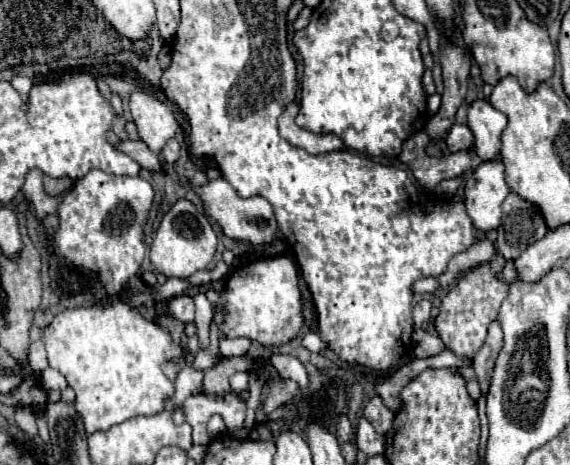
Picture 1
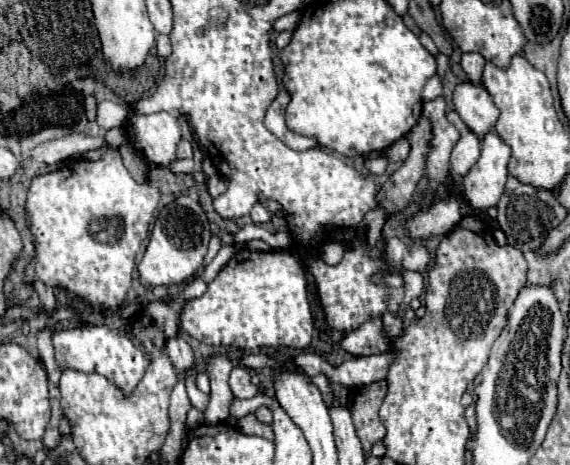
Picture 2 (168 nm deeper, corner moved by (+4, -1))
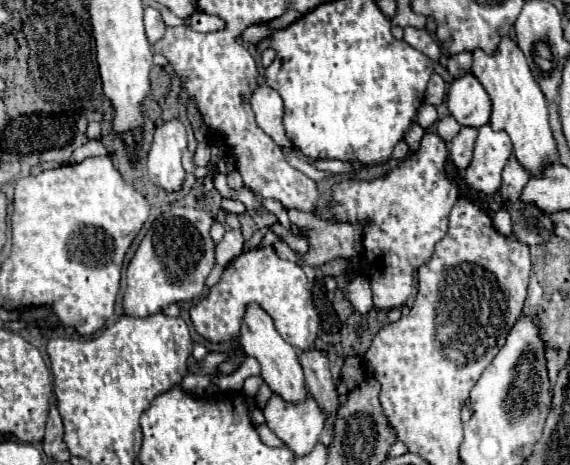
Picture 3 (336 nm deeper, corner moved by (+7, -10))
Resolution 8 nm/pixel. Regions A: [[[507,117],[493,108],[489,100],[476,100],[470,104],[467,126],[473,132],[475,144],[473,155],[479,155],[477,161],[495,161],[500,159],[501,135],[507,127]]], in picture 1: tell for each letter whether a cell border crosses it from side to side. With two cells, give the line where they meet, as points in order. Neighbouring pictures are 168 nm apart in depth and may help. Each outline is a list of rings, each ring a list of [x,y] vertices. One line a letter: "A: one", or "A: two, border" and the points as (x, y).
A: one

